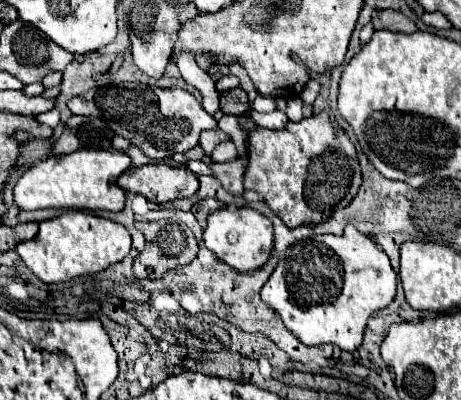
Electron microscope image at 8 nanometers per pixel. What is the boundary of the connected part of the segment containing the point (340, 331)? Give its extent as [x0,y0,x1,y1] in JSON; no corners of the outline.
[260,224,396,352]

